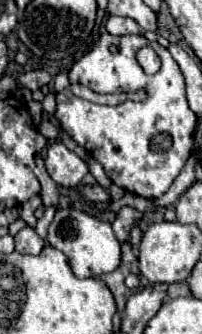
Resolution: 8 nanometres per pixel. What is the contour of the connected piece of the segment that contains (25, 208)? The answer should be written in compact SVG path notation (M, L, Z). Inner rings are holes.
M34 197L28 203L23 203L18 207L19 217L26 221L26 225L30 227L36 226L37 219L34 212L38 207L40 207L40 197Z

